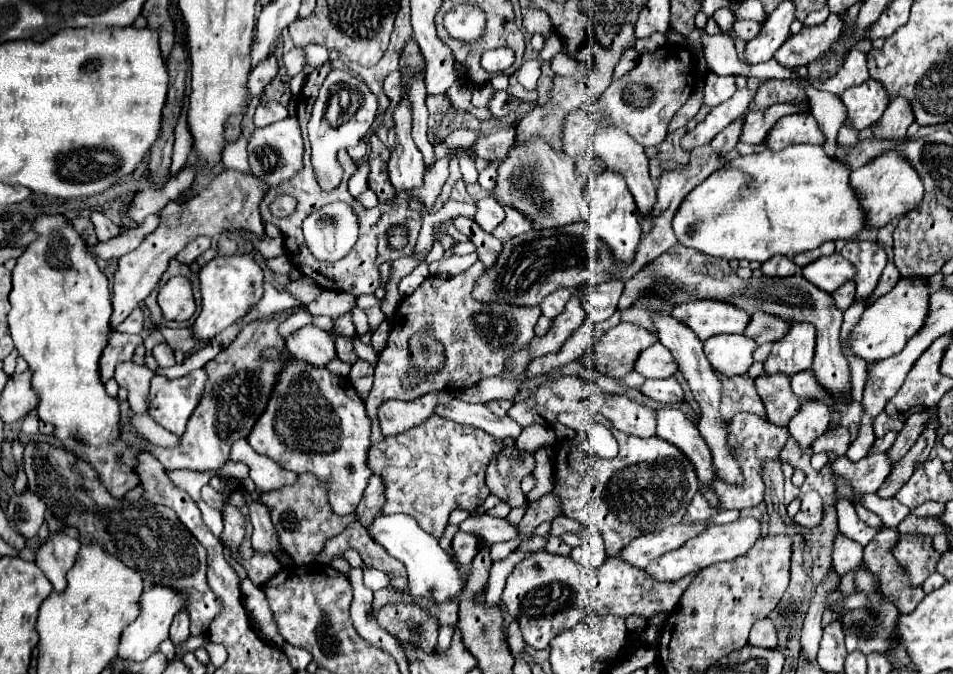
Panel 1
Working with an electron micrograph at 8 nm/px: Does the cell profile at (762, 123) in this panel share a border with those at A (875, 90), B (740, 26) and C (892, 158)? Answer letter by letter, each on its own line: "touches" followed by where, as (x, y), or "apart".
A: apart
B: apart
C: apart

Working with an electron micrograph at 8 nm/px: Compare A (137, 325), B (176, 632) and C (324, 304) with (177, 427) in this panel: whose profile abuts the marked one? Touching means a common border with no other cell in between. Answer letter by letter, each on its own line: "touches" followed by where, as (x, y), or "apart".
A: apart
B: apart
C: apart

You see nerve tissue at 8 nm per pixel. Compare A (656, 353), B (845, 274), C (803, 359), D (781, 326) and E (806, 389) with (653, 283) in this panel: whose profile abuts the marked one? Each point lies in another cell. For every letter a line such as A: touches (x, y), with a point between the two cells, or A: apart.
A: apart
B: touches (813, 283)
C: touches (815, 337)
D: touches (772, 314)
E: touches (823, 386)

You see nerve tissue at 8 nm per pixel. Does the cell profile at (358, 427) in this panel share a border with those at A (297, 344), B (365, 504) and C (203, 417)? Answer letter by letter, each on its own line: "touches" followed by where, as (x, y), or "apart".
A: touches (303, 360)
B: touches (361, 495)
C: touches (275, 381)

